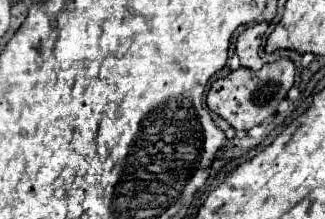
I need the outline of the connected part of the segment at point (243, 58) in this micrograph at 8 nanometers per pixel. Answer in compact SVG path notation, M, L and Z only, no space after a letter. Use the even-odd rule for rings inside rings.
M258 22L254 26L248 26L244 32L240 32L236 40L236 54L240 56L240 64L250 70L262 68L260 48L262 48L262 36L268 30L268 22Z

